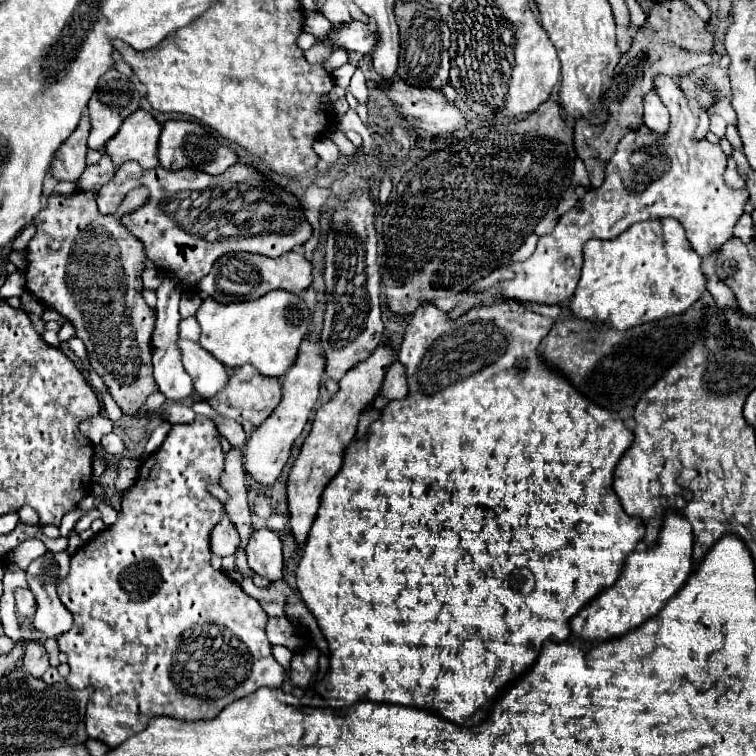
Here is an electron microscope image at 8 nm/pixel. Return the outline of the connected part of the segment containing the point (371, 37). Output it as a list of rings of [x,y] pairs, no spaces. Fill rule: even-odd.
[[[352,21],[350,25],[338,27],[330,35],[330,41],[334,47],[344,47],[350,53],[364,53],[364,55],[372,53],[372,49],[378,43],[376,39],[378,39],[378,33],[360,21]]]

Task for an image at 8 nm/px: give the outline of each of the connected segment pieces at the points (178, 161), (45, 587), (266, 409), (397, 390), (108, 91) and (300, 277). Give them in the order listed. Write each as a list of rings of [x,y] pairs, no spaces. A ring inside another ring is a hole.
[[[166,121],[162,125],[162,133],[158,141],[158,159],[160,159],[160,165],[168,171],[190,167],[208,175],[222,175],[230,165],[238,161],[236,153],[230,147],[224,147],[222,143],[218,143],[212,133],[208,133],[202,125],[192,121]]]
[[[64,551],[64,553],[46,553],[38,559],[34,559],[26,569],[28,589],[34,593],[34,599],[38,603],[38,611],[32,619],[32,625],[38,631],[42,631],[46,637],[56,637],[56,635],[60,635],[72,627],[72,615],[64,607],[64,603],[58,599],[58,593],[56,593],[58,581],[62,581],[68,575],[68,567],[70,567],[70,555]]]
[[[242,365],[236,369],[230,369],[230,383],[218,393],[214,395],[208,403],[224,417],[234,419],[238,423],[250,421],[254,425],[264,423],[270,413],[274,411],[274,407],[280,403],[282,399],[282,391],[280,391],[280,383],[276,377],[264,377],[260,371],[256,371],[252,365]]]
[[[394,361],[392,367],[386,373],[386,379],[382,383],[380,395],[394,401],[394,399],[402,399],[408,395],[408,387],[406,387],[406,373],[400,361]]]
[[[110,69],[94,91],[94,97],[88,103],[90,113],[90,137],[88,145],[102,151],[106,141],[116,135],[124,117],[134,113],[140,103],[140,93],[132,79],[124,77],[116,69]]]
[[[290,251],[280,257],[264,257],[254,253],[236,253],[220,257],[208,275],[204,275],[196,287],[202,299],[214,297],[220,303],[234,303],[234,301],[254,301],[266,295],[272,289],[286,289],[292,293],[300,293],[312,283],[310,275],[310,261],[306,261],[300,253]]]

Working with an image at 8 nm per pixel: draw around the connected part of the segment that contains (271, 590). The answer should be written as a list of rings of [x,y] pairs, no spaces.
[[[242,577],[240,587],[262,605],[262,609],[268,613],[268,617],[286,617],[288,599],[300,597],[300,593],[294,587],[290,587],[286,581],[276,581],[276,583],[270,583],[268,587],[260,589],[252,583],[252,579]]]

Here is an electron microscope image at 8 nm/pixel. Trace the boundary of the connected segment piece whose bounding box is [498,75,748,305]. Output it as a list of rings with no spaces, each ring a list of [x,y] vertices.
[[[664,75],[656,77],[656,93],[660,99],[668,101],[668,111],[672,113],[670,131],[660,137],[656,133],[650,133],[648,127],[640,127],[622,137],[622,141],[616,147],[616,153],[604,165],[604,183],[598,189],[586,191],[584,197],[578,201],[578,205],[558,219],[556,229],[538,239],[536,251],[526,261],[508,263],[508,267],[514,271],[514,279],[498,281],[502,291],[506,291],[506,297],[528,301],[528,303],[540,303],[540,305],[556,305],[556,303],[568,301],[574,295],[578,281],[580,281],[580,267],[582,267],[580,257],[582,257],[584,243],[588,239],[614,239],[622,231],[626,231],[630,225],[646,221],[646,219],[656,219],[656,217],[678,219],[682,227],[686,229],[686,237],[690,245],[702,257],[710,255],[714,249],[724,245],[734,235],[734,227],[740,215],[744,213],[744,205],[748,203],[746,189],[732,189],[724,183],[726,155],[718,143],[710,143],[708,139],[694,141],[698,117],[688,105],[686,95],[676,85],[676,81]]]

